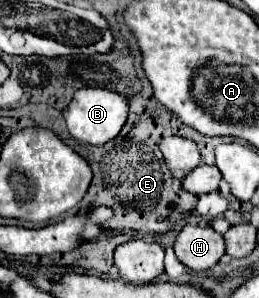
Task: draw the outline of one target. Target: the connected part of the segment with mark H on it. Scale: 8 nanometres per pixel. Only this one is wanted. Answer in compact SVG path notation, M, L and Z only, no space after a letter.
M184 225L174 241L174 253L192 271L214 267L224 255L224 239L212 227Z

